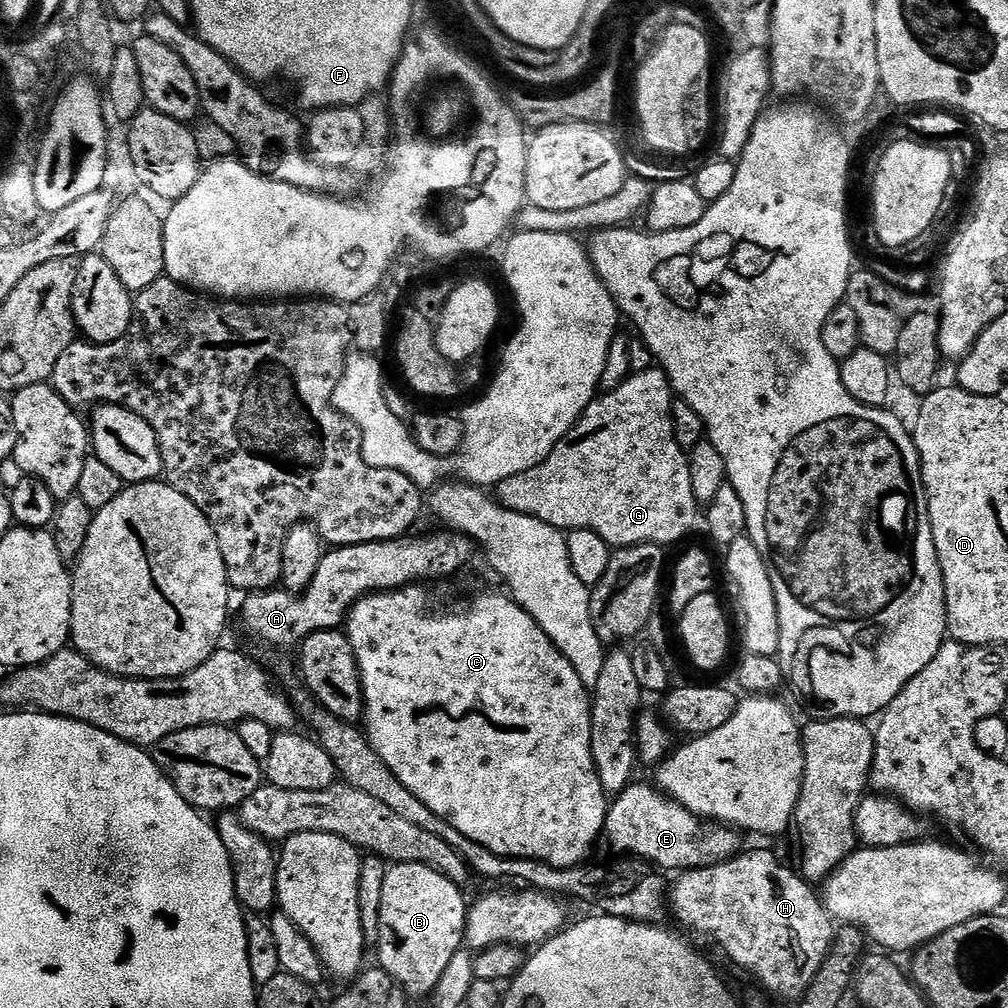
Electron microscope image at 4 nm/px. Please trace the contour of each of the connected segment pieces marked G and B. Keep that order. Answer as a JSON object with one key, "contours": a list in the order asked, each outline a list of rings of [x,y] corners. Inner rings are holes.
{"contours":[[[[654,366],[645,372],[631,373],[628,379],[622,382],[622,386],[618,386],[618,390],[597,395],[596,399],[592,401],[592,405],[580,415],[579,422],[566,434],[566,438],[562,438],[562,442],[558,442],[558,446],[554,446],[552,453],[541,464],[534,466],[534,470],[526,470],[522,474],[514,474],[514,478],[506,478],[506,482],[495,485],[495,501],[502,508],[508,508],[510,511],[517,511],[518,514],[536,518],[540,522],[559,528],[565,534],[577,532],[578,530],[590,530],[594,534],[598,534],[598,538],[605,540],[613,549],[630,548],[635,544],[669,546],[668,544],[678,543],[695,526],[698,505],[694,498],[694,486],[690,486],[688,457],[674,438],[674,426],[672,425],[673,399],[672,383],[660,367]]],[[[392,864],[382,886],[382,910],[380,911],[380,951],[379,967],[396,979],[409,997],[432,994],[439,979],[446,971],[450,958],[462,948],[464,922],[468,919],[469,909],[464,908],[464,896],[452,880],[447,880],[431,864]]]]}

